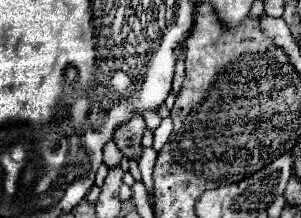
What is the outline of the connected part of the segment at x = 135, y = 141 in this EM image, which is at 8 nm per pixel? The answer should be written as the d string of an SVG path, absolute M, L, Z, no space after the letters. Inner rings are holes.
M142 116L132 118L128 124L120 126L114 134L114 142L118 150L128 158L128 160L140 160L142 154L142 136L146 130L146 122Z

